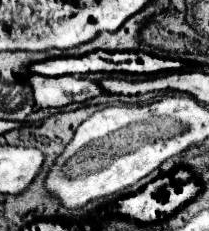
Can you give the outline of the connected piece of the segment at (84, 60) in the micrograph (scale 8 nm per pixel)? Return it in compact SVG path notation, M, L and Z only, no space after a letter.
M96 50L86 56L76 56L76 58L54 58L54 60L44 60L38 64L32 64L30 70L46 76L64 76L64 74L90 74L90 72L130 72L130 74L156 74L156 72L170 72L172 66L178 66L176 60L170 58L160 58L148 52L104 52Z

